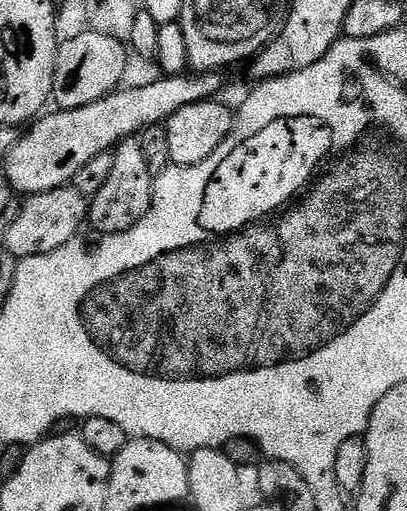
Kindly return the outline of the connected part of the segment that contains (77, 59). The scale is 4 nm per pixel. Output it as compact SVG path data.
M90 28L75 40L67 40L58 45L52 101L58 102L56 105L60 109L74 110L95 104L95 100L103 100L103 96L112 94L124 83L121 81L129 66L130 51L122 39L115 38L108 32L100 32L97 28Z

